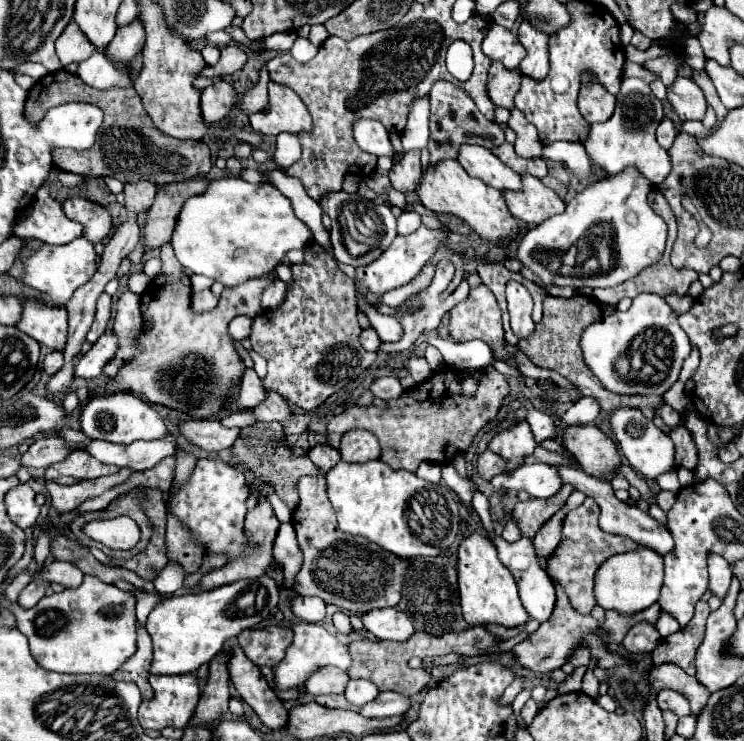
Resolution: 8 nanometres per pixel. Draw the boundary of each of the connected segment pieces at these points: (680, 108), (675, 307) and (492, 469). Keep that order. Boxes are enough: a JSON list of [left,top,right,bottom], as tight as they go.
[[667,78,707,120],[665,296,695,316],[477,450,505,480]]

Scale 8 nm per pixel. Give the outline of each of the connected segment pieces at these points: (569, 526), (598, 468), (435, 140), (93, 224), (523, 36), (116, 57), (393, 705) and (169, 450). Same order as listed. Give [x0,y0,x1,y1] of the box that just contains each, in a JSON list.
[[547,497,637,614],[563,424,621,480],[429,80,505,166],[63,196,113,244],[519,22,549,80],[105,16,145,62],[361,692,411,718],[61,430,177,470]]

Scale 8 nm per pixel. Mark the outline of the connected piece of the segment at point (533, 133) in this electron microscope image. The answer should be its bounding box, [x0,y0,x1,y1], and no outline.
[509,108,541,158]

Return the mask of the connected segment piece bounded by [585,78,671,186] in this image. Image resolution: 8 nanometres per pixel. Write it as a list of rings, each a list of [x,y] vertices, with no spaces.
[[[623,78],[617,96],[617,108],[611,120],[603,124],[593,124],[589,140],[585,144],[591,160],[607,170],[609,176],[621,172],[627,166],[637,166],[651,184],[661,184],[671,172],[671,158],[667,150],[659,148],[655,140],[655,128],[663,118],[663,104],[651,92],[649,84],[641,78]]]

